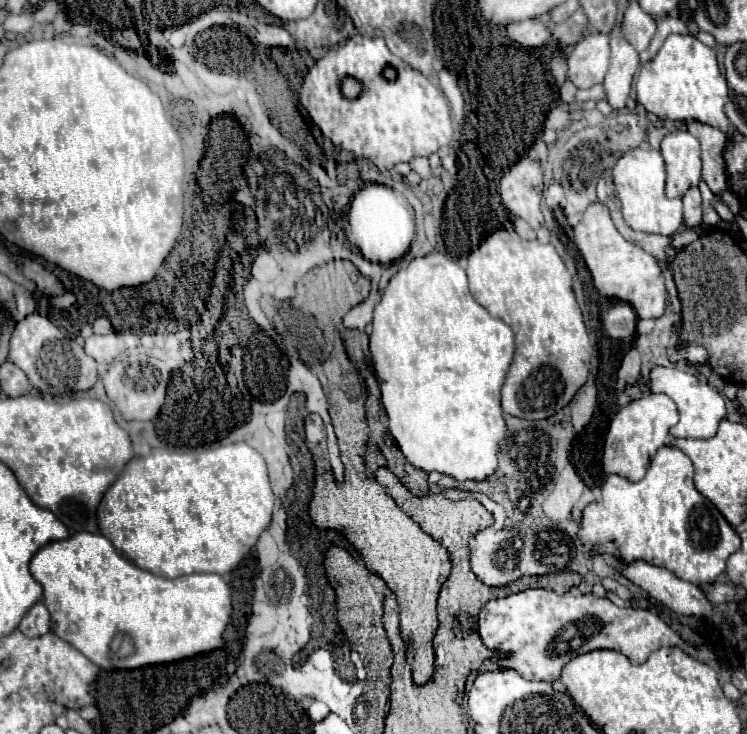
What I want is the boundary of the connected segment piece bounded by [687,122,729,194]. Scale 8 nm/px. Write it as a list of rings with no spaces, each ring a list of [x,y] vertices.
[[[701,122],[689,124],[687,130],[693,136],[697,136],[701,142],[703,180],[707,182],[707,186],[711,188],[713,194],[727,190],[729,188],[729,172],[727,172],[727,164],[725,164],[725,150],[729,146],[727,136],[721,130],[711,128],[709,124],[705,126]]]

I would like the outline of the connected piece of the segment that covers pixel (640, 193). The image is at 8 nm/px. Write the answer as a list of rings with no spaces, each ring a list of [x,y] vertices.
[[[635,148],[619,158],[613,172],[613,182],[621,200],[623,220],[639,232],[673,236],[683,226],[683,200],[665,196],[665,162],[655,148]]]

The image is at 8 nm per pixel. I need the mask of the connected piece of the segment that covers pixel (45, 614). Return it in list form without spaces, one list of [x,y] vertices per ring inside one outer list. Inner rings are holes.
[[[37,602],[27,614],[25,618],[21,620],[19,624],[19,630],[25,634],[25,636],[43,636],[51,630],[51,616],[49,616],[49,610],[45,608],[43,602]]]

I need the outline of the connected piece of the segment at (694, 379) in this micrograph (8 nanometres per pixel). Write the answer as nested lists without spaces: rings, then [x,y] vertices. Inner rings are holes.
[[[657,366],[651,370],[649,380],[651,380],[651,392],[663,392],[677,404],[679,422],[671,428],[671,436],[675,436],[675,438],[711,438],[711,436],[715,436],[719,422],[725,418],[725,400],[703,378],[699,378],[693,372],[683,372],[679,368]]]

